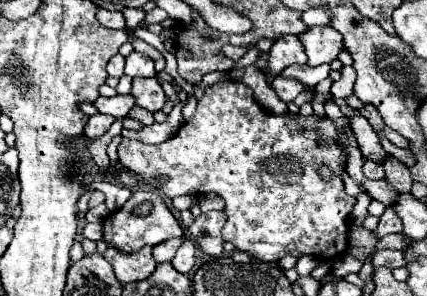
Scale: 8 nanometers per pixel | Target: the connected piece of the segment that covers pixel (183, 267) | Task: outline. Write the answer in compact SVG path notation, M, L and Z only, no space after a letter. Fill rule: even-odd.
M184 238L182 246L178 248L174 260L172 260L172 266L182 272L182 274L188 274L194 266L194 258L196 258L196 248L194 248L194 242L190 238Z

